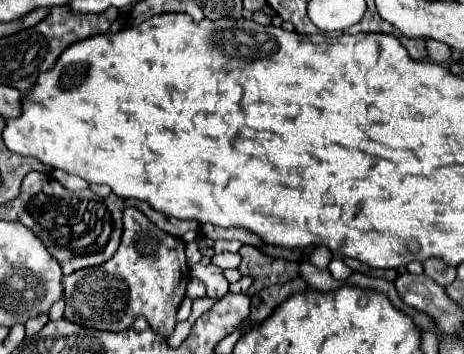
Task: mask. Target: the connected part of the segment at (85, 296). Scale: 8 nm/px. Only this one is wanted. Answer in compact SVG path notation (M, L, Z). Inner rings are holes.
M127 207L123 211L123 237L117 253L99 269L87 267L63 277L63 317L99 331L125 331L141 315L157 335L169 337L189 281L191 269L185 259L185 243L161 231L137 207ZM97 303L103 303L103 309L97 309Z

